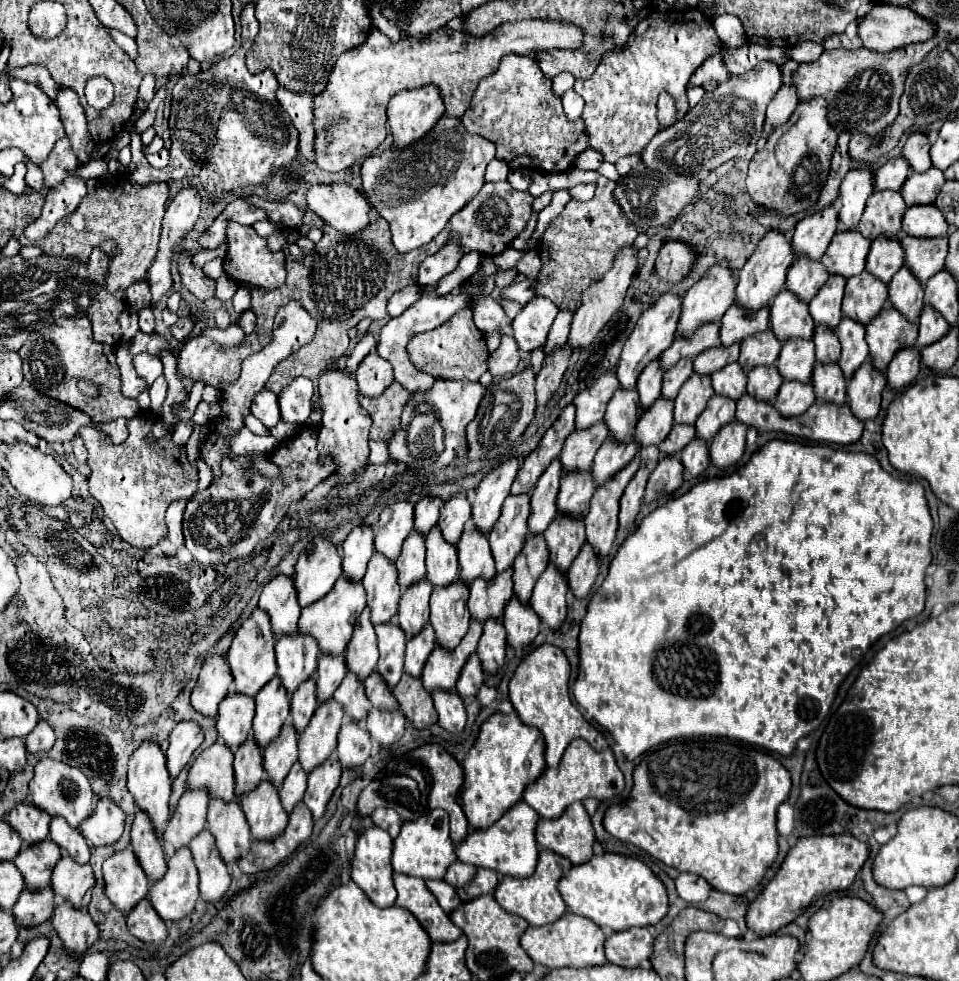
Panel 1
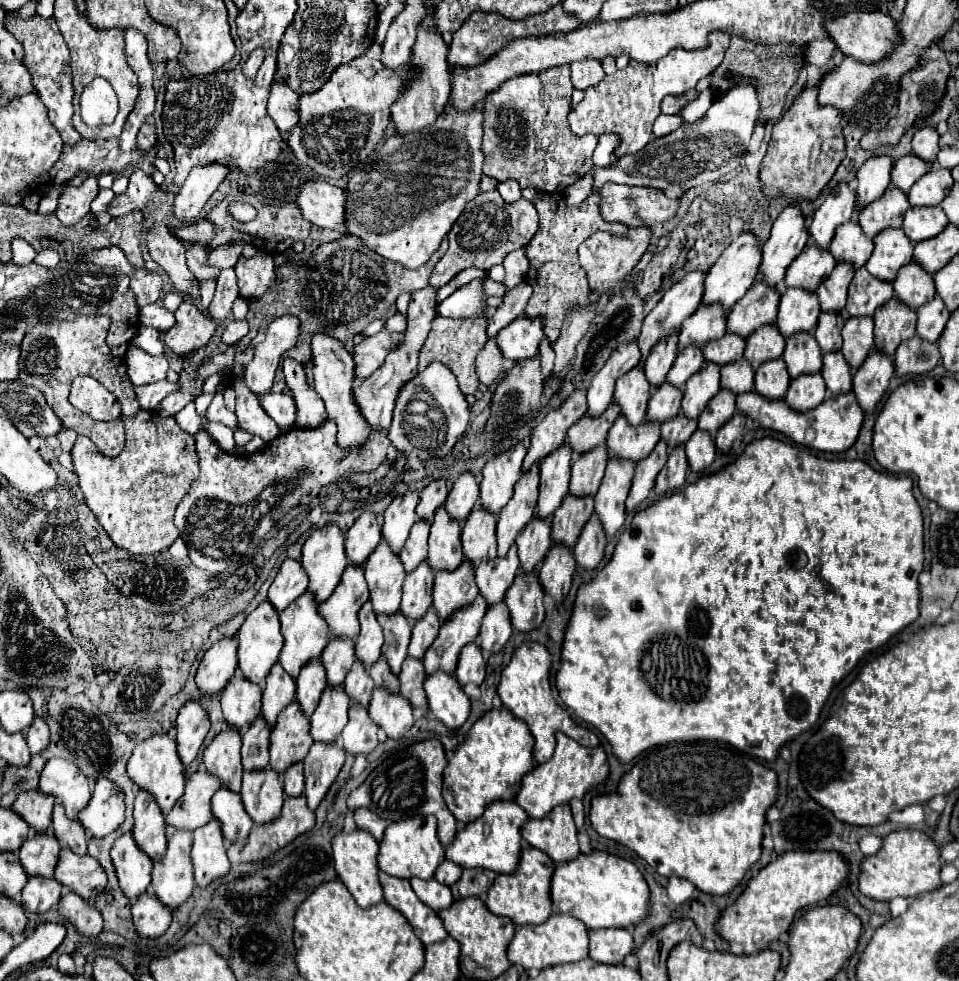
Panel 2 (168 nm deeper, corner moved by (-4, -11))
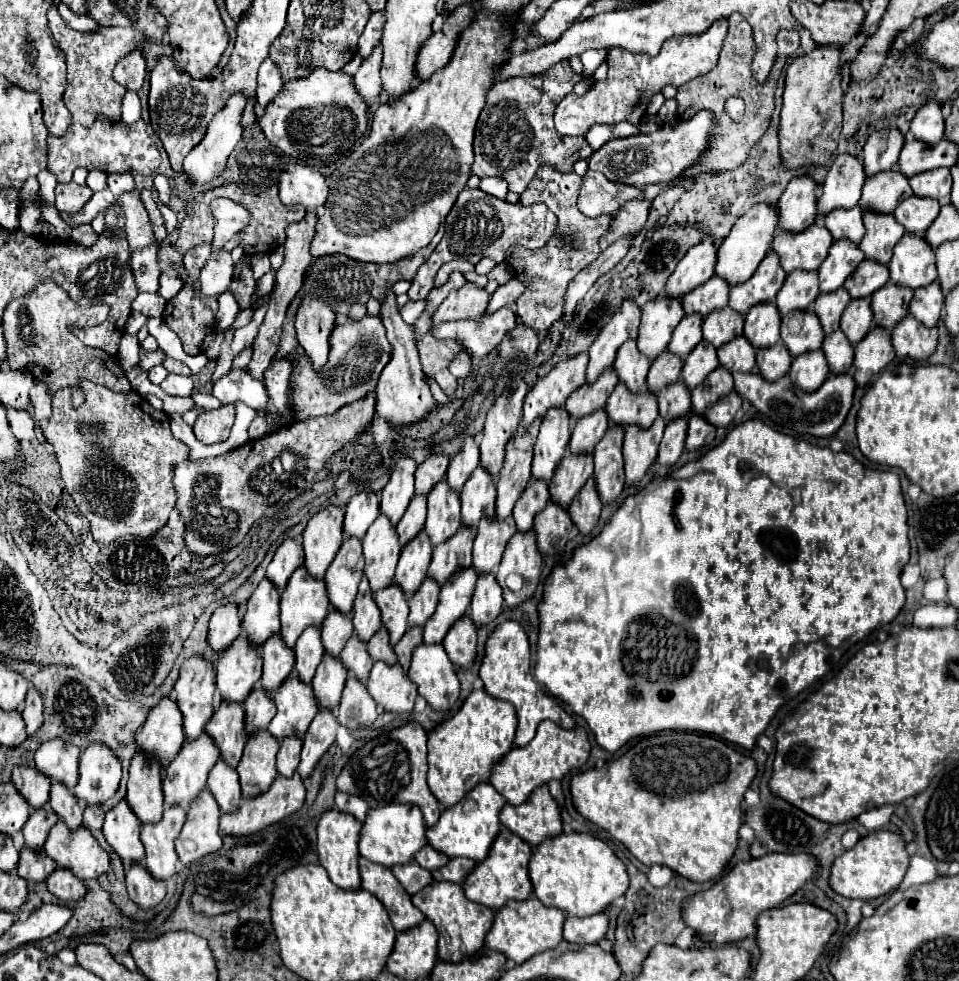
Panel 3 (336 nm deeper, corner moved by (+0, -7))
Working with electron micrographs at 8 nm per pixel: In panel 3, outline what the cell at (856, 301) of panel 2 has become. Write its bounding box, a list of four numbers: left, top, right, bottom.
[844,260,888,300]

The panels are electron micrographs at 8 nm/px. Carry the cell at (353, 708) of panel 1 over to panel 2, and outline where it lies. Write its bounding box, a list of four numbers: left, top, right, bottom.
[344,660,374,706]

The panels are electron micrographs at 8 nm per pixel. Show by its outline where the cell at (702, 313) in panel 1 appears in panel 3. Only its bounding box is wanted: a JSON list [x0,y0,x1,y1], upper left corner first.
[714,204,776,286]

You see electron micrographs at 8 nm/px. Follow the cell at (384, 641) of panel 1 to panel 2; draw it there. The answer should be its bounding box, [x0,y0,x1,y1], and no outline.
[378,610,412,674]

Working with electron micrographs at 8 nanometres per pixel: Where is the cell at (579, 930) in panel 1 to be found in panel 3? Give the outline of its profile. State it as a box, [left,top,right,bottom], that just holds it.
[486,898,566,964]

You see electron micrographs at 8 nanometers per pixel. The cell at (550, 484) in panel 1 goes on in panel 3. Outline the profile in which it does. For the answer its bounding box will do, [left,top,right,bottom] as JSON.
[532,410,570,482]

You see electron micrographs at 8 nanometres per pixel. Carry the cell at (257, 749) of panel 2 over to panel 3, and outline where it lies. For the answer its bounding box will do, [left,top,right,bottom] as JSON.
[244,686,276,736]

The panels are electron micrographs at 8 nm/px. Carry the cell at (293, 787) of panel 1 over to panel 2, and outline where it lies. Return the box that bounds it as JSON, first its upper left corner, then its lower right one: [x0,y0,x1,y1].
[282,762,304,796]

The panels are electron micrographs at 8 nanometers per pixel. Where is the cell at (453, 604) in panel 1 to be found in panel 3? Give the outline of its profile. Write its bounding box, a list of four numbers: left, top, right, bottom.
[428,528,474,586]

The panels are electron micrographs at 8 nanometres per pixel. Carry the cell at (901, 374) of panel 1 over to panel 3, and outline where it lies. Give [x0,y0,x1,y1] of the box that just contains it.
[892,316,938,362]

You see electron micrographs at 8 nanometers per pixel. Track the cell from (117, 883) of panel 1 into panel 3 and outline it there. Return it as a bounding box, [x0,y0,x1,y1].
[104,800,144,870]

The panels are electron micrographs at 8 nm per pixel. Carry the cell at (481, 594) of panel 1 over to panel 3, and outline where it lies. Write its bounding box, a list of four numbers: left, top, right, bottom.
[474,518,516,576]

